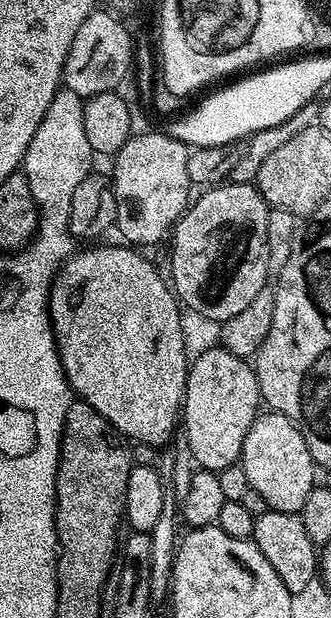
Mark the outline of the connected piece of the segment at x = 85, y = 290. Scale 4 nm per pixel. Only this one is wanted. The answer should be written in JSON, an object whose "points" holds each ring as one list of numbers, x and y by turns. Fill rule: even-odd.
{"points":[[95,244,92,250,83,250,80,249,78,252,71,255,70,258,64,262,63,267,59,269,59,273,55,276,55,283,51,286,51,327,53,328,53,332,55,333,55,343,57,344,57,348,59,349,59,359,61,360,61,364,63,365,63,371,65,372,65,376,67,377,67,382,71,385,71,389,73,391,74,397,76,399,88,402,90,406,97,412,101,412,101,416,105,416,105,420,110,422,112,426,115,427,116,430,119,431,120,434,123,435,124,438,130,440,132,443,140,442,141,444,149,444,150,446,154,446,156,448,163,448,172,441,172,438,175,436,175,432,177,427,181,422,181,407,183,405,183,394,187,390,187,371,189,369,189,355,186,352,184,337,182,336,181,330,181,303,172,287,169,285,168,279,166,277,163,278,159,275,159,270,154,266,153,263,150,262,149,259,146,258,146,253,140,252,138,249,132,248,127,244,118,244,119,246,99,246,103,244]]}

